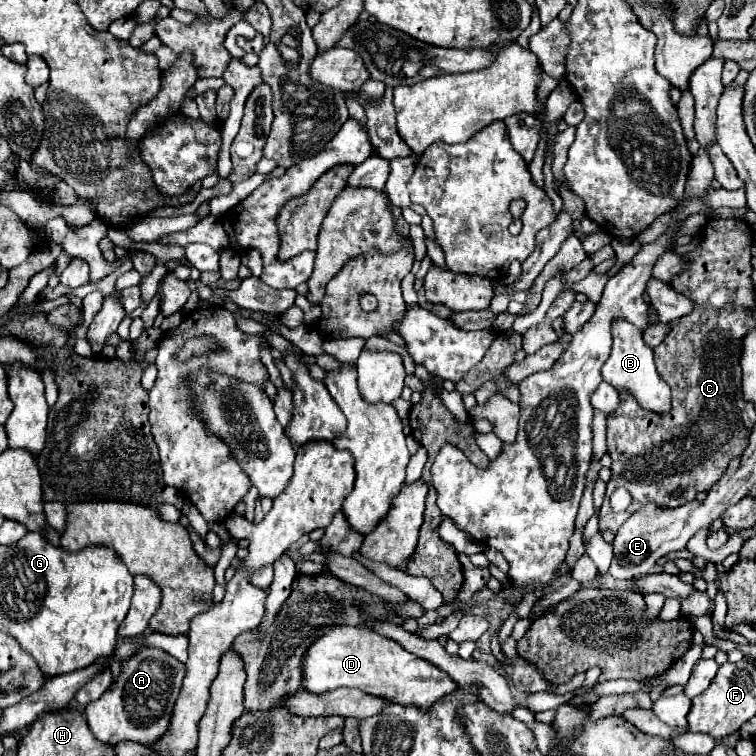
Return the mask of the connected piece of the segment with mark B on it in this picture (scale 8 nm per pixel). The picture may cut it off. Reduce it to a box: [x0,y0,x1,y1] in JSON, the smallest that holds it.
[604,320,672,414]

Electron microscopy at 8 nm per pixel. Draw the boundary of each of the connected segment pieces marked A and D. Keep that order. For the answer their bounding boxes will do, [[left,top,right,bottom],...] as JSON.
[[84,648,186,744],[302,626,456,710]]

